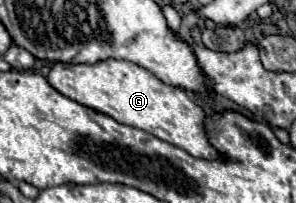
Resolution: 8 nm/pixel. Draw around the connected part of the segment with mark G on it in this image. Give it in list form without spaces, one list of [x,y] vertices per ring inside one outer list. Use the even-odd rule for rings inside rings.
[[[102,60],[98,64],[54,64],[48,82],[62,96],[86,106],[94,108],[100,114],[114,118],[124,126],[134,126],[150,132],[152,136],[170,142],[188,154],[204,160],[220,158],[222,154],[210,144],[206,136],[206,112],[182,90],[164,84],[154,74],[146,72],[136,64],[126,60]]]

